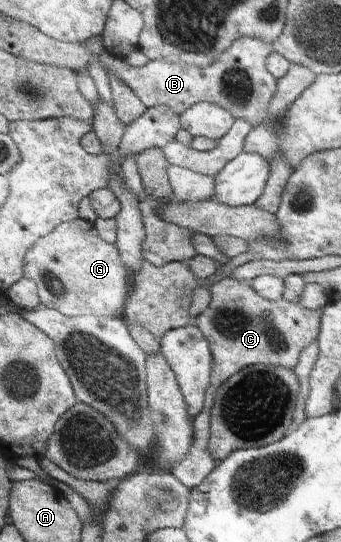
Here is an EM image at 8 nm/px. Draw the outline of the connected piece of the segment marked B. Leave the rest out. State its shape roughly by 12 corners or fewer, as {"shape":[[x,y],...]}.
{"shape":[[243,37],[205,68],[101,61],[147,108],[197,103],[253,128],[269,119],[278,79],[271,44]]}

